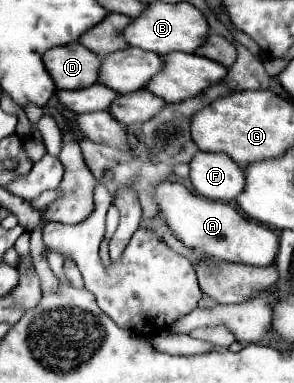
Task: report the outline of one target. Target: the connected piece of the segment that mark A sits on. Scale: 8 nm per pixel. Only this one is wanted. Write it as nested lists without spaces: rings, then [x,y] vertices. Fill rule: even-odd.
[[[162,183],[156,187],[158,215],[166,219],[176,239],[192,249],[200,249],[206,255],[224,263],[242,263],[254,267],[266,267],[276,261],[278,233],[258,221],[248,219],[228,203],[210,201],[190,193],[182,183]]]

